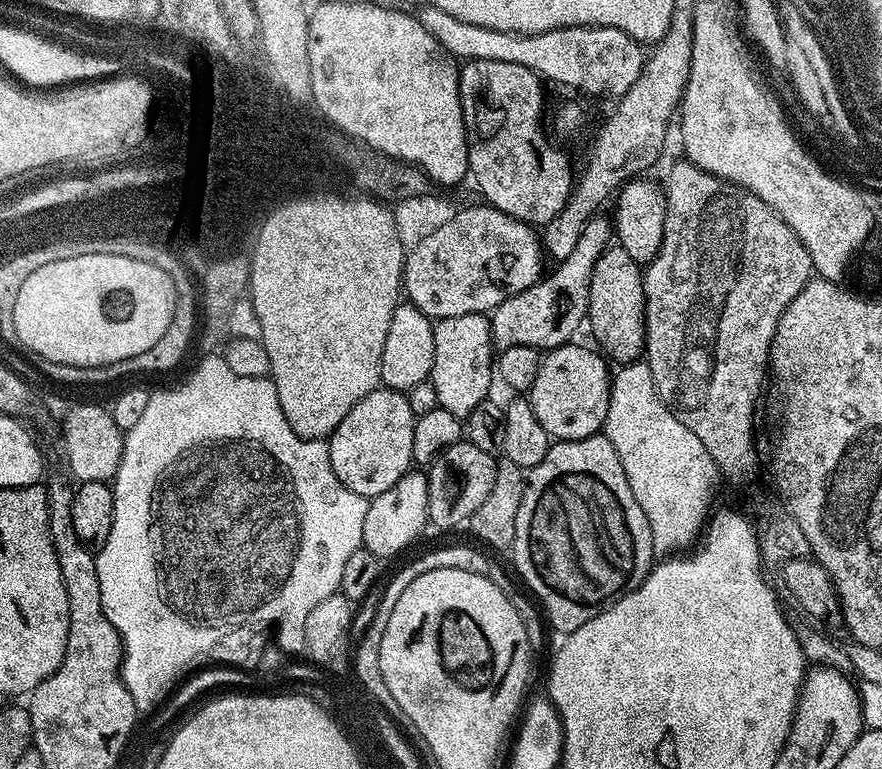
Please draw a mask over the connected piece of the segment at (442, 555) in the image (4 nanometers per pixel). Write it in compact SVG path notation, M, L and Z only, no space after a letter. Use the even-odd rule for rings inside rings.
M452 544L449 548L436 548L433 552L424 552L421 556L414 557L409 564L402 565L393 574L392 581L385 586L384 597L380 600L380 609L373 614L372 621L369 622L368 629L365 630L364 637L361 638L360 645L356 648L356 671L354 671L354 676L358 684L367 689L372 688L372 692L376 692L376 696L380 696L380 700L384 700L384 708L395 720L396 724L400 726L407 725L408 719L406 714L402 714L402 706L398 706L398 702L394 702L394 698L390 695L390 689L386 687L386 682L382 682L382 666L378 662L378 654L382 650L382 634L386 634L386 622L390 618L390 610L394 610L394 602L398 602L398 598L402 598L406 586L410 586L410 582L414 582L414 578L418 578L430 570L466 570L470 574L478 574L482 578L494 582L494 586L498 586L498 590L502 590L502 594L506 594L506 598L510 598L510 606L514 606L514 610L518 610L518 618L522 618L522 626L526 626L529 649L533 653L539 654L544 648L544 628L546 632L546 624L542 619L541 609L521 591L517 581L511 575L508 577L504 573L502 565L495 564L487 556L487 554L489 555L487 551L481 550L479 547L476 548L471 548L468 544ZM479 550L485 553L479 552ZM515 583L518 589L516 589Z

